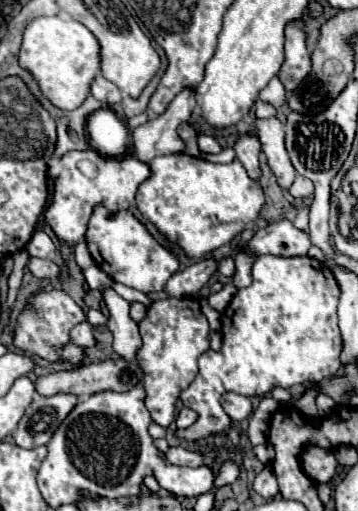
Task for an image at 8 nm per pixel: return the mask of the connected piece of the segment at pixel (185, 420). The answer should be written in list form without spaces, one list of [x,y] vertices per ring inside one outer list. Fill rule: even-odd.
[[[183,408],[175,422],[177,422],[177,428],[183,430],[183,428],[189,428],[191,424],[195,424],[195,420],[197,420],[197,414],[191,408]]]

